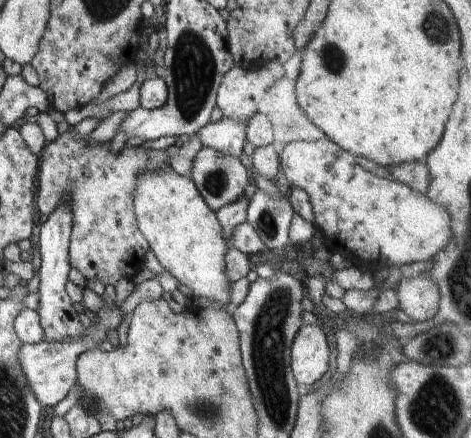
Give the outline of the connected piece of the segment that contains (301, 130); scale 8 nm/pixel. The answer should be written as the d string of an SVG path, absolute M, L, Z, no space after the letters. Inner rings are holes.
M295 71L277 81L261 99L259 112L267 115L279 148L294 141L315 142L326 138L325 133L307 119L297 103Z

